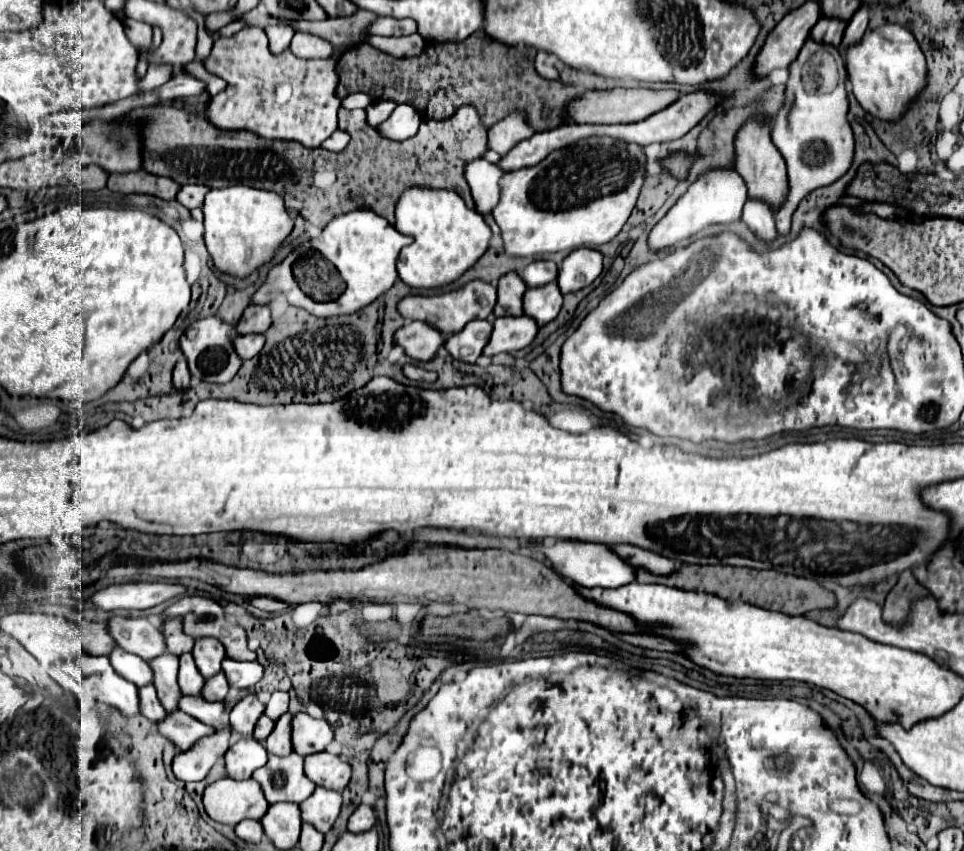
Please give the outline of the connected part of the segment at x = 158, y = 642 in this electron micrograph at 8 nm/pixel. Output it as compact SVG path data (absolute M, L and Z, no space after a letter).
M114 616L108 620L108 632L116 644L142 660L152 660L166 652L164 636L158 626L146 618L120 618Z

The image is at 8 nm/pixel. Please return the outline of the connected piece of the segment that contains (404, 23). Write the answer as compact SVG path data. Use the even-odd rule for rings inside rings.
M376 18L376 22L370 26L370 32L378 34L378 36L408 36L408 34L414 34L416 30L418 30L418 26L410 18L406 18L406 20Z

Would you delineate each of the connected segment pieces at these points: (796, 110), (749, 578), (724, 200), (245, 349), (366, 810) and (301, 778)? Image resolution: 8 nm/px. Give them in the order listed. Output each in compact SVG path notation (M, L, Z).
M806 40L798 58L790 64L784 106L772 126L772 142L786 160L788 194L776 210L776 228L780 234L790 230L790 218L800 200L816 188L836 182L848 172L854 158L854 132L848 122L846 92L832 92L846 78L844 58L830 44Z
M680 564L680 568L672 576L652 576L650 572L638 570L638 582L658 582L666 586L674 586L680 590L708 592L720 596L724 600L740 600L752 606L760 606L766 610L776 610L782 614L804 616L810 610L836 608L836 594L822 586L816 580L800 578L792 574L782 574L776 570L752 570L752 568L734 568L734 566L696 566L696 564Z
M728 168L708 170L696 178L696 182L678 198L678 202L668 210L668 214L652 228L648 244L652 248L668 248L680 240L690 238L692 234L704 230L710 224L734 222L742 216L742 206L746 200L748 200L746 184L736 170Z
M236 336L232 340L234 344L234 350L236 354L242 358L242 360L248 360L252 356L256 356L262 346L264 346L264 336Z
M360 804L348 820L348 832L366 832L374 826L374 822L376 822L374 810L366 804Z
M296 752L284 758L268 756L266 766L258 768L252 774L252 778L262 786L268 804L276 802L300 804L314 792L316 784L306 778L302 762L304 758L298 756Z

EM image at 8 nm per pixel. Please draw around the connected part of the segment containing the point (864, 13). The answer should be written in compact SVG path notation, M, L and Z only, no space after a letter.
M862 6L862 8L858 8L858 12L852 16L852 20L848 22L848 26L846 26L846 30L844 30L844 40L842 40L842 44L840 44L840 50L844 52L846 48L850 48L852 44L856 44L862 36L864 36L864 32L866 32L866 28L868 28L868 6Z

